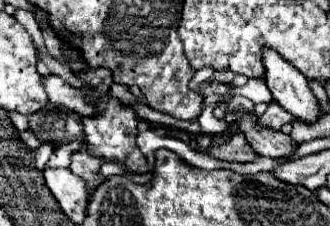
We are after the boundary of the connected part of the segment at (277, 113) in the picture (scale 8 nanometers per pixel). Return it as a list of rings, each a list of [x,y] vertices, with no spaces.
[[[275,101],[269,103],[267,111],[263,115],[259,115],[259,121],[257,121],[257,127],[267,127],[267,129],[281,129],[283,123],[293,123],[293,115],[289,115],[287,111],[283,111]]]

